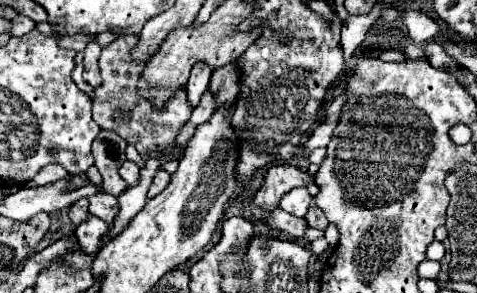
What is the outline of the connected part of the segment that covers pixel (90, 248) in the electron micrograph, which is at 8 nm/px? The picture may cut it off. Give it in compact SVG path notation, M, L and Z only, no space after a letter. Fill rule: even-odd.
M90 215L84 223L76 227L74 235L86 255L96 255L98 249L102 247L100 243L102 243L102 237L106 237L106 231L108 231L108 225L102 219Z

